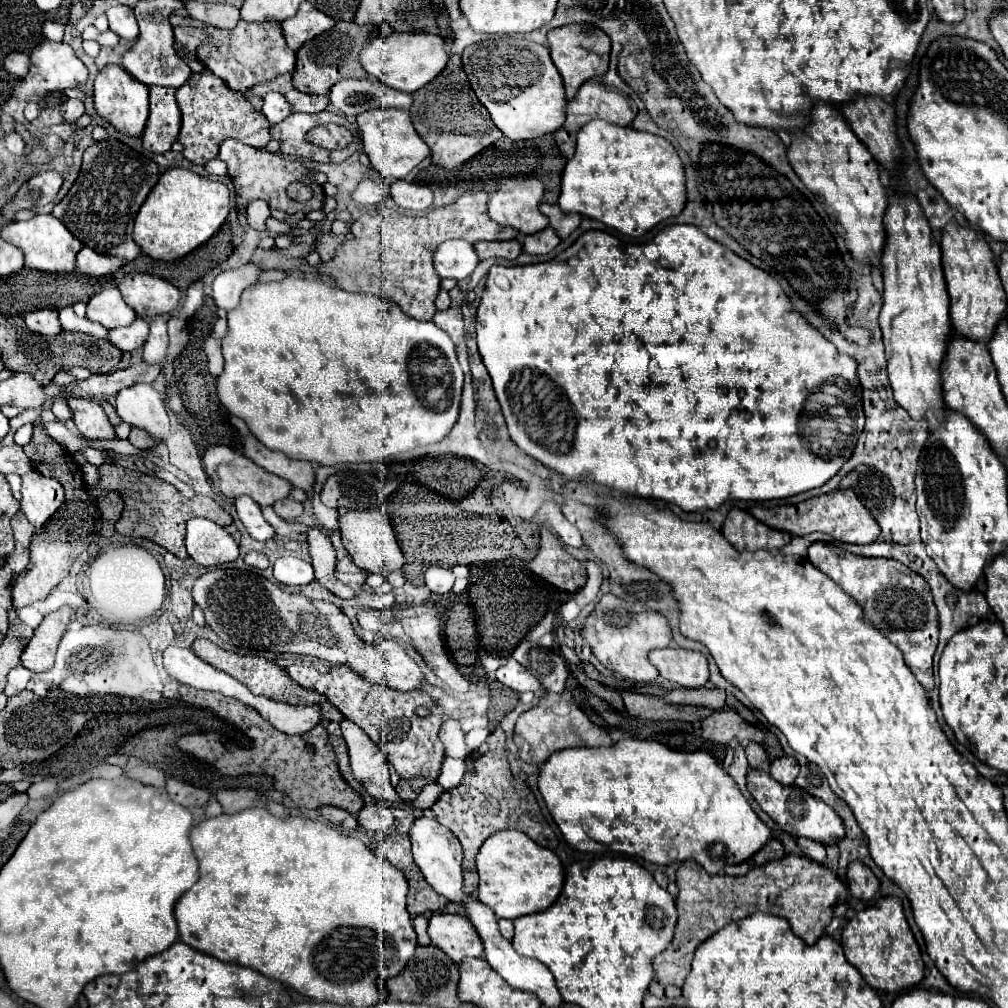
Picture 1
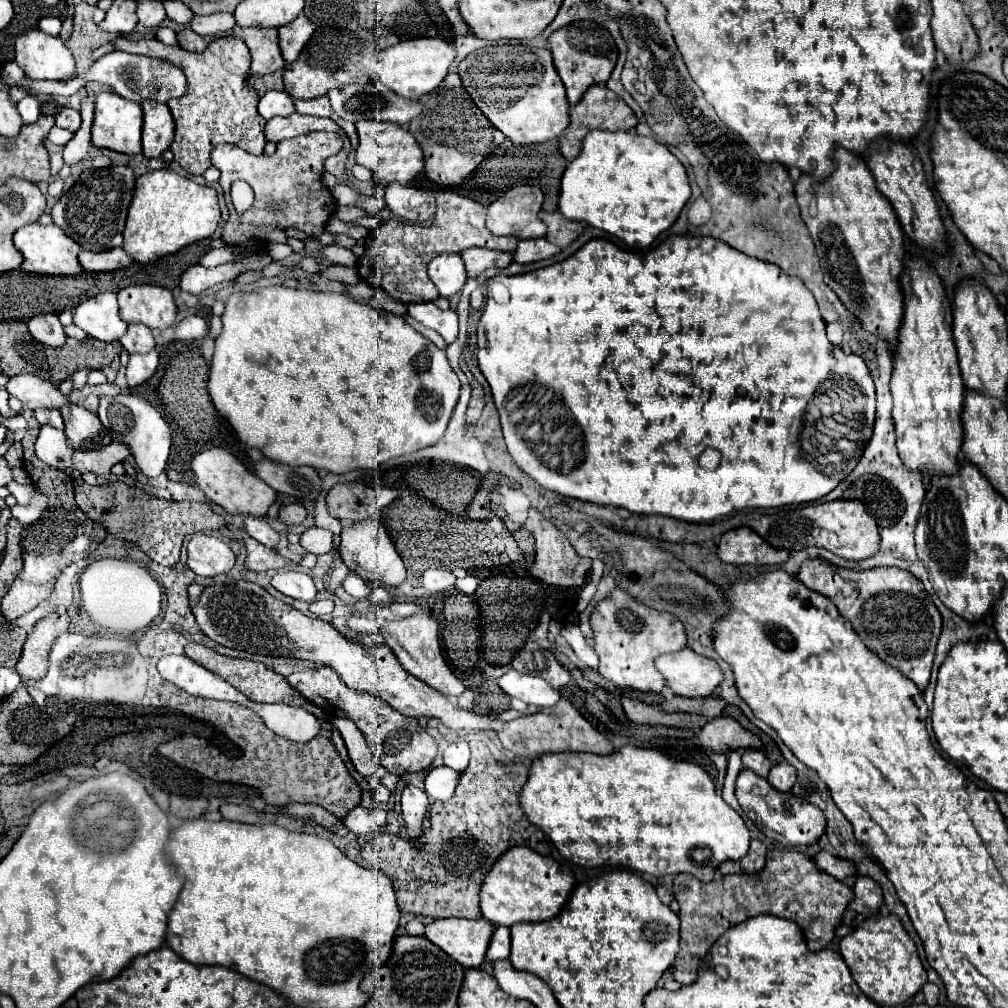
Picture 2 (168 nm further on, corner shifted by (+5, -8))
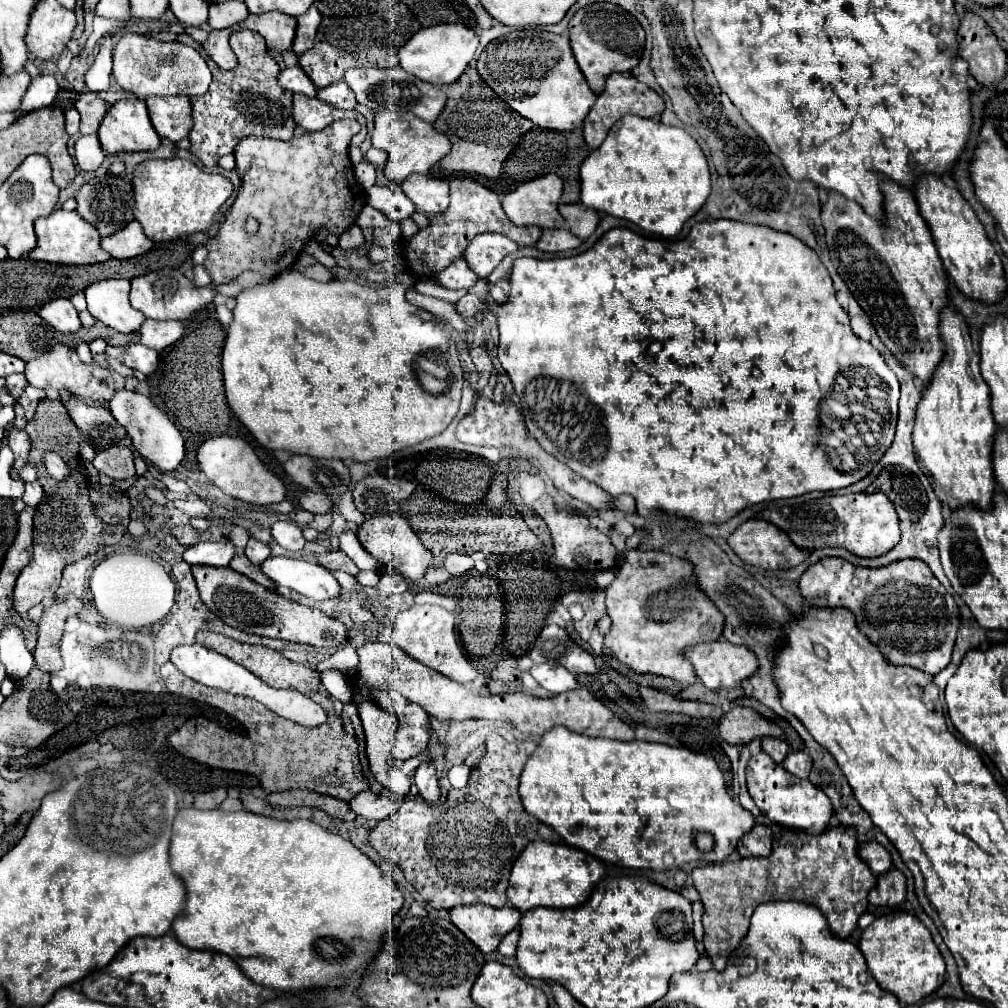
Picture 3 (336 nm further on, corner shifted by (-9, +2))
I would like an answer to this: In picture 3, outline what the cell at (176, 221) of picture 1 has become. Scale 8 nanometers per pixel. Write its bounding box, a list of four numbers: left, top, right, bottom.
[132,158,232,242]

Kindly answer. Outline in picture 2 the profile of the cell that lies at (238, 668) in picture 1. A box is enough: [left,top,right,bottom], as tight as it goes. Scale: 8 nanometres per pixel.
[186,644,326,720]

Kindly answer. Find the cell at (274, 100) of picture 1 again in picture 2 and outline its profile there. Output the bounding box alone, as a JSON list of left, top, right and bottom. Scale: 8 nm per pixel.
[258,90,294,120]

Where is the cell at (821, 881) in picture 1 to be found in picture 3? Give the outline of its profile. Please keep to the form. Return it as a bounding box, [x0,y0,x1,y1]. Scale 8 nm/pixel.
[692,826,876,970]

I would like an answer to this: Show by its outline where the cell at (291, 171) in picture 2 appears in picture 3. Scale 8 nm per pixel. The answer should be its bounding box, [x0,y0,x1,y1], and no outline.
[204,118,366,284]

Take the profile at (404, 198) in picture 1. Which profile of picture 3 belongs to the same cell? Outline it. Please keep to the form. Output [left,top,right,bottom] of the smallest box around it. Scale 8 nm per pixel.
[402,174,450,214]

